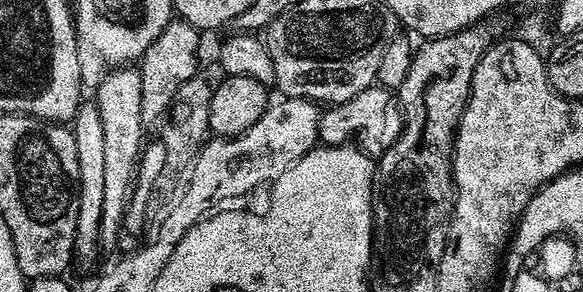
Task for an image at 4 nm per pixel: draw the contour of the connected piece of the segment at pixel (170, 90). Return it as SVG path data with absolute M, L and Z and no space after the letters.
M174 17L165 26L163 33L159 33L159 37L155 37L155 41L151 41L147 53L139 60L141 88L143 89L142 124L149 125L149 123L155 122L164 111L166 114L172 108L179 85L183 85L183 81L187 81L198 71L197 46L201 43L200 37L202 38L198 28L192 27L185 19Z

